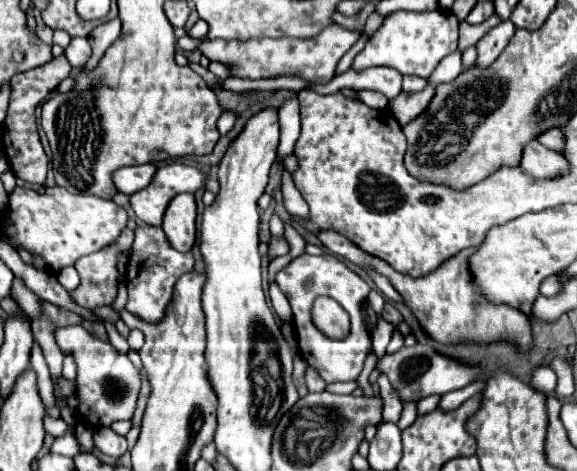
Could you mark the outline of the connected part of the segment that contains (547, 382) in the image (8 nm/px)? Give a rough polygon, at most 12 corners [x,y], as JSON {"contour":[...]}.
{"contour":[[541,365],[531,373],[531,387],[547,395],[557,377],[551,367]]}

